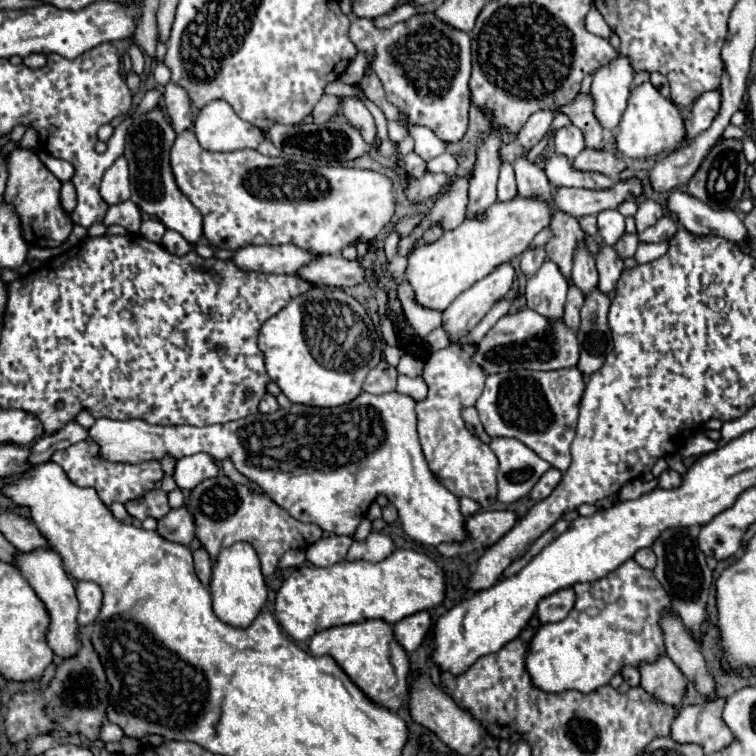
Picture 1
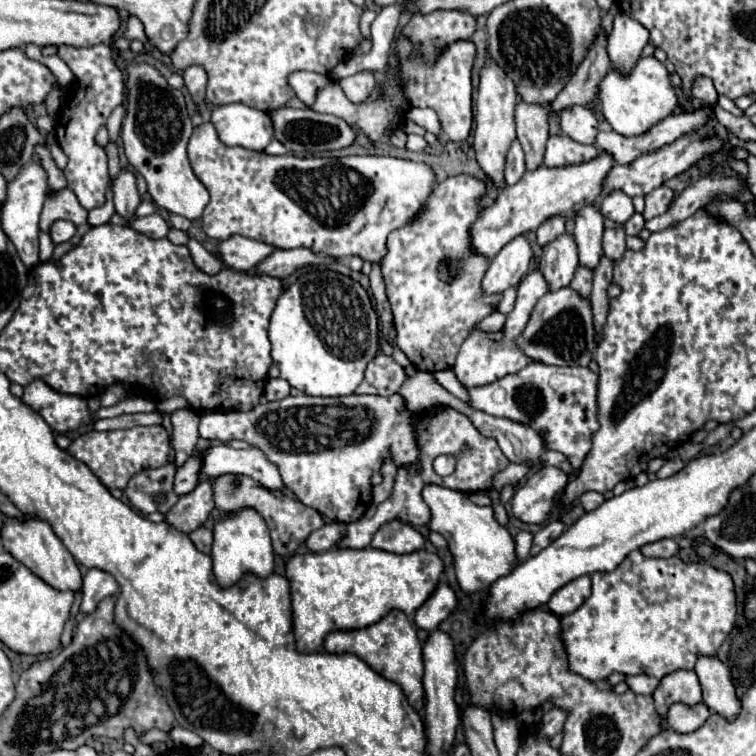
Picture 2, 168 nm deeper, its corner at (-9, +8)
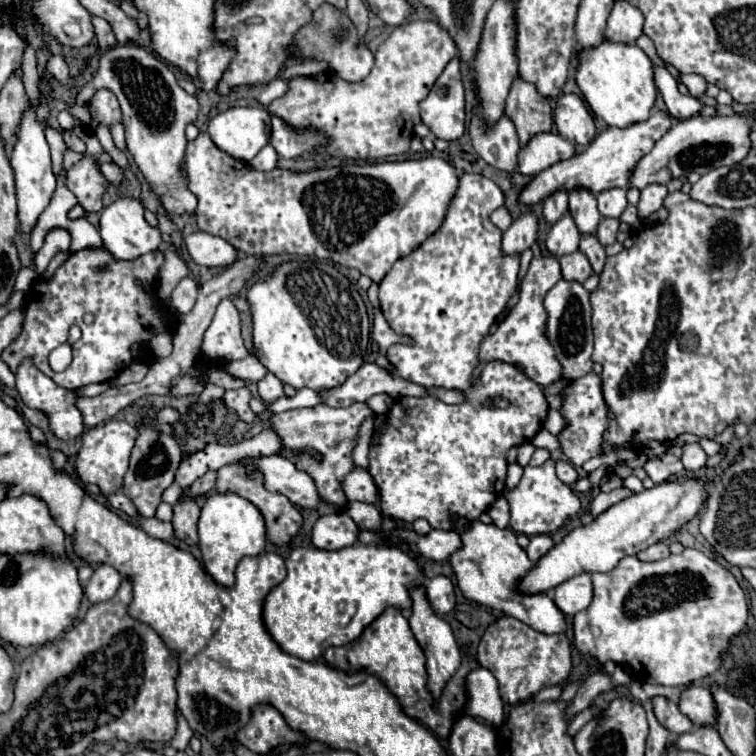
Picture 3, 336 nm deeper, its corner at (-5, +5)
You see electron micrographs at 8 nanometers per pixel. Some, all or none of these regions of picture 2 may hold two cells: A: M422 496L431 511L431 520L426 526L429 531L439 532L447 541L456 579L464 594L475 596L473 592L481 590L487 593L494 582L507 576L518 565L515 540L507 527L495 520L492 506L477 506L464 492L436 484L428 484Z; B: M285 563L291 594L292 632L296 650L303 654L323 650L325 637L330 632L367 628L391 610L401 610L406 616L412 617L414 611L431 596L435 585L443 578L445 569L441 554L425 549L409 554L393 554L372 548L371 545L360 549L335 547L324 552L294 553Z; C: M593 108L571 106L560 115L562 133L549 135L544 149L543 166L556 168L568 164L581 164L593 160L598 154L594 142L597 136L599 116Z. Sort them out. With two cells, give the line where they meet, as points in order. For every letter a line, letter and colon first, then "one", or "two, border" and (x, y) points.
A: one
B: one
C: two, border (561, 133), (580, 143), (593, 145)

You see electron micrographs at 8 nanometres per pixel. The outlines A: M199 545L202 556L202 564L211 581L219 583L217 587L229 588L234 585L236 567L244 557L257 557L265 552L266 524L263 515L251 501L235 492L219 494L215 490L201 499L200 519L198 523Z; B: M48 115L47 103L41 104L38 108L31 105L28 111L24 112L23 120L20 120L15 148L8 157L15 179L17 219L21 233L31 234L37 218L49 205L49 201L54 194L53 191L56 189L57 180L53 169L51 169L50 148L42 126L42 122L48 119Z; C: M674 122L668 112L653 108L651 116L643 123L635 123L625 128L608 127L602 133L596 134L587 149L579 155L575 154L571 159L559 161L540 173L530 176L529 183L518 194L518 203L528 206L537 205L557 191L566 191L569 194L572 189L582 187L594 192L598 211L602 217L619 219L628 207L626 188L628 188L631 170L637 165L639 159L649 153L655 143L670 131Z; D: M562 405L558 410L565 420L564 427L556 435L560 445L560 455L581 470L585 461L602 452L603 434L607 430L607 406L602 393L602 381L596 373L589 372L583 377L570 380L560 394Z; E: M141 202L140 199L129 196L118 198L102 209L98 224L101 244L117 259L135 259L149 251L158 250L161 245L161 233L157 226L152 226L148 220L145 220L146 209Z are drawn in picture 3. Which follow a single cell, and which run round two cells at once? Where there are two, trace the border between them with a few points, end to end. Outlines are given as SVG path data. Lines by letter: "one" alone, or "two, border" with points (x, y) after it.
A: one
B: one
C: two, border (625, 188), (607, 188), (596, 196)
D: one
E: one

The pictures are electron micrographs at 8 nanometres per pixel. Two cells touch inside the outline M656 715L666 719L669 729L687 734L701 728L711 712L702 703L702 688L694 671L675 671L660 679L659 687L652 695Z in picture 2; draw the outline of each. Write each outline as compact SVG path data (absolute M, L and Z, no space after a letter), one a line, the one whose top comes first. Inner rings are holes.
M675 671L667 674L664 678L660 679L659 687L656 688L652 695L656 715L660 719L664 719L670 706L675 703L687 704L691 707L702 703L702 688L699 682L699 677L694 671Z
M675 703L668 709L665 719L669 729L687 734L701 728L709 715L711 712L704 703L691 707L687 704Z

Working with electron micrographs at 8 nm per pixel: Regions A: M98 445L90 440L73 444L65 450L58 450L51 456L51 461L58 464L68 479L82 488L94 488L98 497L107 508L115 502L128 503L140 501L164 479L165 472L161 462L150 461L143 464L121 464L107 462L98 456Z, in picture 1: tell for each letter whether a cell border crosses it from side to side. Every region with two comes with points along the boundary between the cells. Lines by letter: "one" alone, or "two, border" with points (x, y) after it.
A: one

